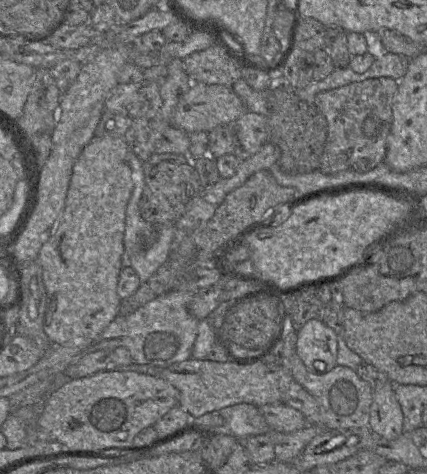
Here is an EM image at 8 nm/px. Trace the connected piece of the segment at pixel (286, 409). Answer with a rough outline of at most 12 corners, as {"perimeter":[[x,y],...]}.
{"perimeter":[[284,403],[259,409],[272,431],[291,433],[307,425]]}

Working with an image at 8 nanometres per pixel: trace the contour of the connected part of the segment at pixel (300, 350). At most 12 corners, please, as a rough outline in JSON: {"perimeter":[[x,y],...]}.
{"perimeter":[[311,319],[297,331],[296,351],[310,372],[337,365],[337,334]]}

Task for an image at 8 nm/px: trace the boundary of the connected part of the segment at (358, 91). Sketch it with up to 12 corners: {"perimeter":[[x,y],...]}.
{"perimeter":[[398,81],[320,92],[326,175],[384,162]]}

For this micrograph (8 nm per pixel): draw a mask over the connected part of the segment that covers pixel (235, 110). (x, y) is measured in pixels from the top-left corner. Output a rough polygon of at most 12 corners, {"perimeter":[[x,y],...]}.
{"perimeter":[[192,83],[170,123],[188,134],[245,111],[231,87]]}

